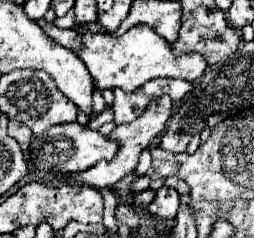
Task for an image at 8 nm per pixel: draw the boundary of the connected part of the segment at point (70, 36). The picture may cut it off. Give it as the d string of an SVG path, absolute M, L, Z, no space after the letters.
M42 18L42 20L38 20L38 24L40 24L40 26L44 28L44 32L46 32L52 40L56 40L58 44L62 44L62 46L66 46L66 48L74 50L74 52L78 52L78 50L82 48L80 36L78 36L74 30L60 30L60 28L56 28L52 22L50 22L50 24L46 24L46 22L44 22L44 18Z

